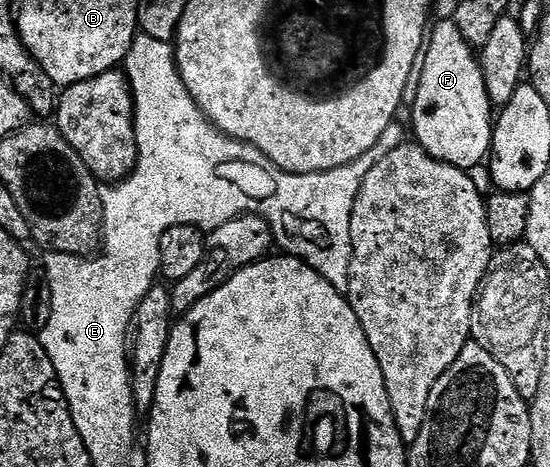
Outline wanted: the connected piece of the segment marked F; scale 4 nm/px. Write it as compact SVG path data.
M453 18L435 22L425 44L427 56L419 92L412 106L414 135L419 147L453 167L467 169L489 156L492 142L492 104L475 48L464 41Z

